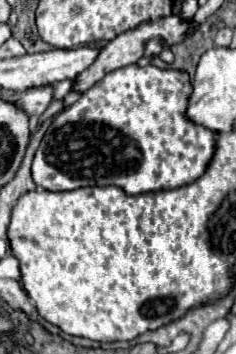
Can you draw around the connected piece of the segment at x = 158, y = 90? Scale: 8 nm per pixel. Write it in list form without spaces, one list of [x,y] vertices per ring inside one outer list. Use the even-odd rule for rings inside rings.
[[[130,64],[130,66],[124,66],[124,68],[118,68],[110,74],[106,74],[98,84],[94,84],[90,90],[86,90],[80,100],[76,100],[72,106],[64,108],[56,118],[54,122],[50,124],[50,128],[46,130],[38,150],[36,150],[36,156],[34,156],[34,162],[32,162],[32,178],[38,186],[42,186],[44,190],[76,190],[80,186],[120,186],[126,194],[142,194],[142,192],[154,192],[154,190],[168,190],[168,188],[178,188],[178,186],[184,186],[184,184],[190,184],[194,182],[196,178],[200,178],[212,158],[212,152],[214,152],[214,132],[208,130],[208,128],[202,128],[202,126],[196,126],[192,124],[190,120],[184,118],[184,110],[186,110],[186,102],[188,102],[188,96],[192,92],[192,84],[190,84],[190,78],[188,74],[184,72],[178,72],[178,70],[160,70],[152,64],[148,66],[138,66],[138,64]]]

